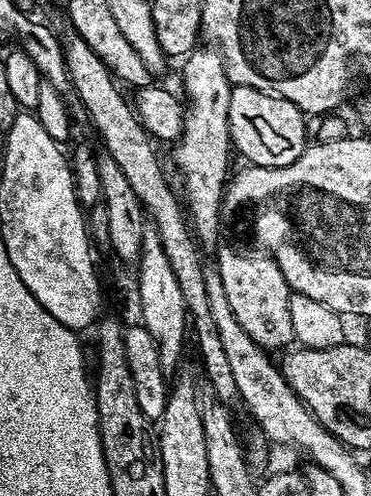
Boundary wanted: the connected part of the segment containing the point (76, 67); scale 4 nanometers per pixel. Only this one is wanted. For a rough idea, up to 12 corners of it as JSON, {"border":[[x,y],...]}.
{"border":[[64,16],[51,21],[104,152],[123,167],[175,271],[204,378],[239,387],[211,319],[206,264],[154,138]]}

